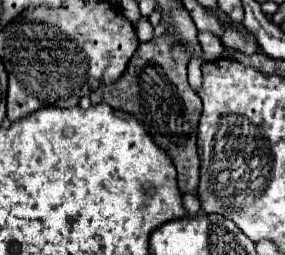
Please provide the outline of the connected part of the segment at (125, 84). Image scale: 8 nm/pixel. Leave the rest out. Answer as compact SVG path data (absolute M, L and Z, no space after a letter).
M160 36L150 42L140 44L132 60L128 62L122 78L110 86L100 86L90 94L92 104L106 102L114 110L130 112L138 122L144 124L146 132L154 138L156 146L166 150L172 164L178 170L178 188L182 194L198 192L198 174L200 174L200 158L196 148L198 120L202 114L202 100L186 82L186 66L190 58L170 42L170 38Z

